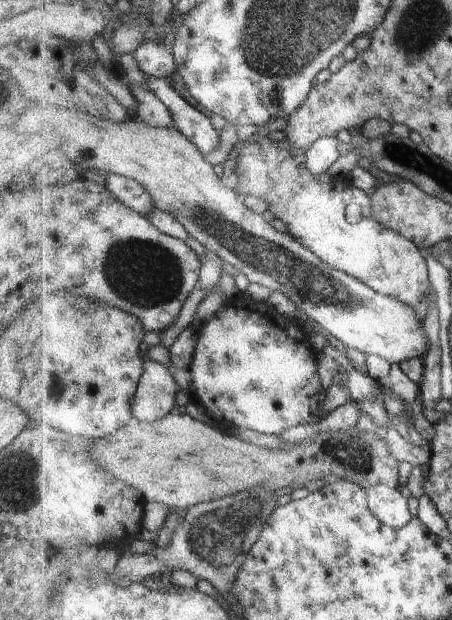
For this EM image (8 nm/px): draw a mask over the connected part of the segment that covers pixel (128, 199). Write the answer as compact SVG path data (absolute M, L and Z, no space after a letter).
M109 173L106 178L106 186L115 197L119 197L124 204L136 209L136 212L144 216L148 217L156 209L150 191L133 178L117 175L116 173Z

